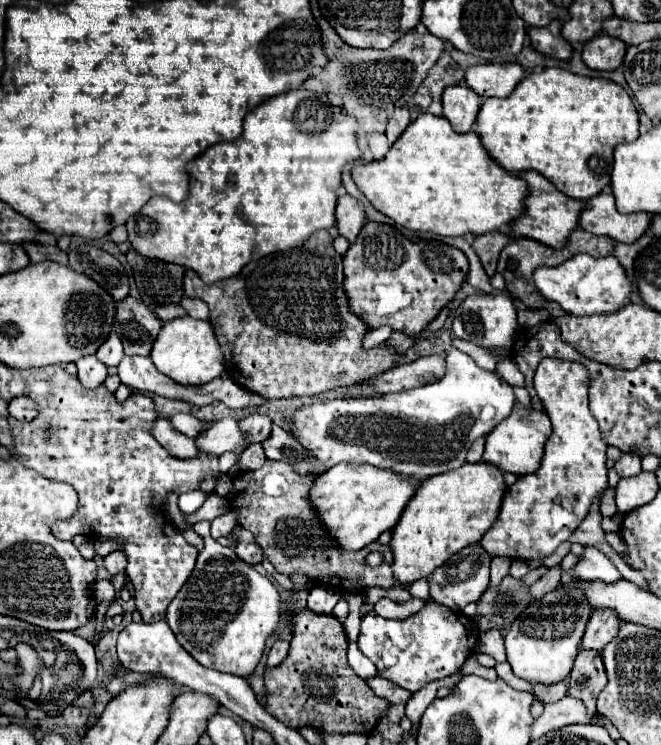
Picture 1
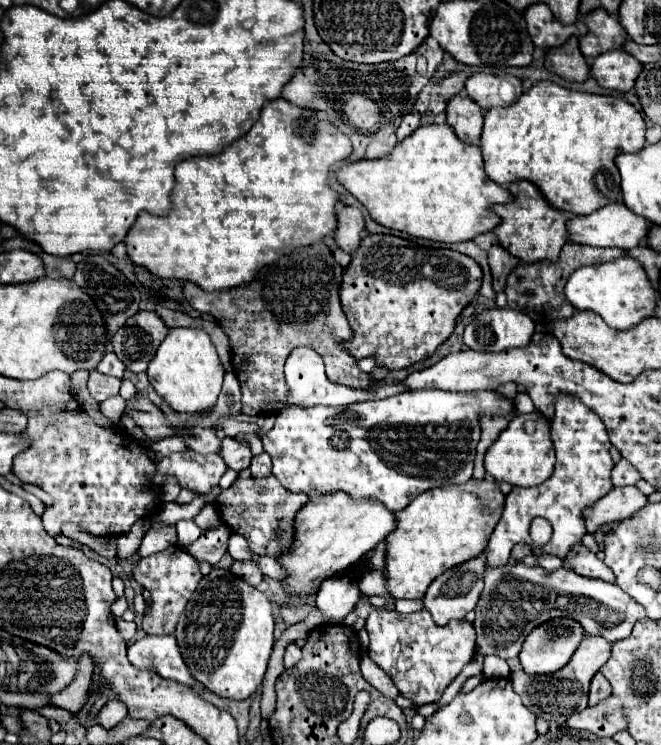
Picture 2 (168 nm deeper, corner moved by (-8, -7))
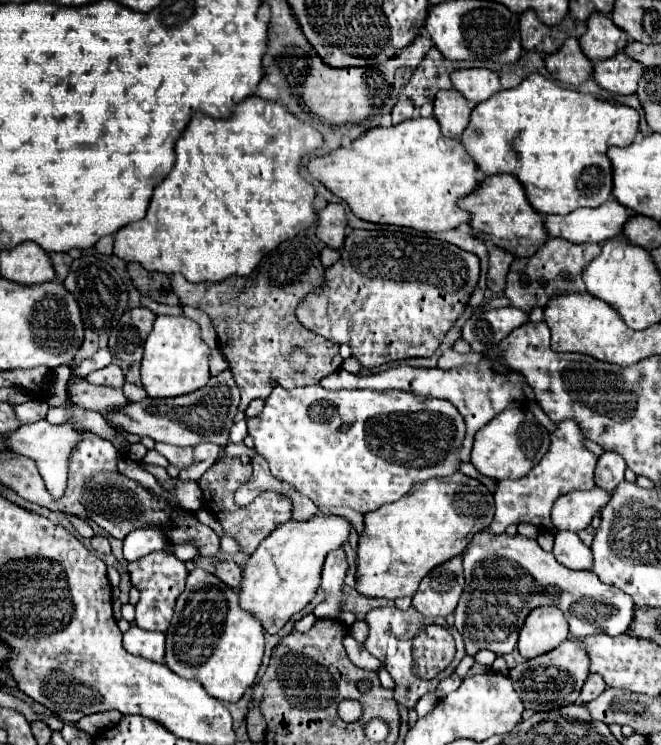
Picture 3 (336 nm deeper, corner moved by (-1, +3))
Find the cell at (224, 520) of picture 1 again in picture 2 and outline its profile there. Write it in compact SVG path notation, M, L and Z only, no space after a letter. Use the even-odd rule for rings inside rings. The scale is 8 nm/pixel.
M221 524L219 528L215 530L209 530L209 532L203 532L201 538L197 542L193 542L191 546L187 546L185 550L197 558L197 560L205 560L209 564L217 564L221 560L221 556L225 554L227 550L227 544L229 544L229 536L231 536L231 528L227 524Z

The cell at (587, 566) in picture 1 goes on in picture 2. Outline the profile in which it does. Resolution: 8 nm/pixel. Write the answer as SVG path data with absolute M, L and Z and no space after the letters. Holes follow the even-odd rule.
M575 544L575 548L571 548L571 552L567 554L571 568L585 578L597 578L597 580L605 580L605 582L613 582L615 574L613 570L599 560L591 550L587 550L583 544Z

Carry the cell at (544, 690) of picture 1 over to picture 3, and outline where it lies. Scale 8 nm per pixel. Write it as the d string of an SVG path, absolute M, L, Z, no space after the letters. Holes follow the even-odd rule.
M566 640L548 654L518 664L514 670L510 670L510 678L526 708L536 712L550 712L554 708L580 702L580 690L588 678L588 656L584 656L584 650L580 650L576 642Z

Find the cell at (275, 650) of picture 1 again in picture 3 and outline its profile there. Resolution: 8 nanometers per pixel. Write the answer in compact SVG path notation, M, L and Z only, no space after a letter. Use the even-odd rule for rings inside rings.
M316 514L308 522L286 522L278 526L256 552L248 558L242 568L240 582L240 608L252 614L268 634L278 634L278 630L306 604L312 602L318 586L324 558L330 550L340 548L348 540L350 522L342 516Z

